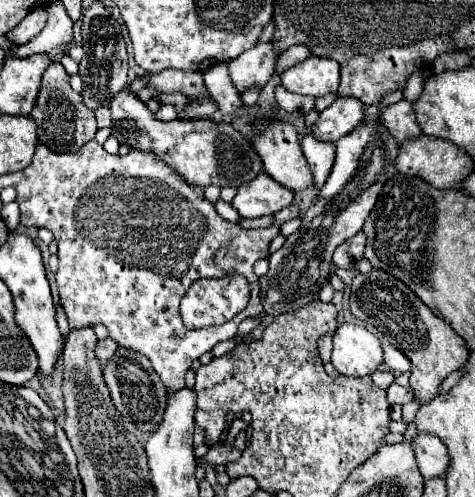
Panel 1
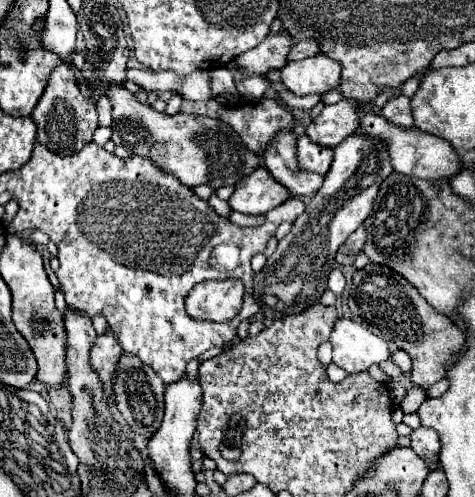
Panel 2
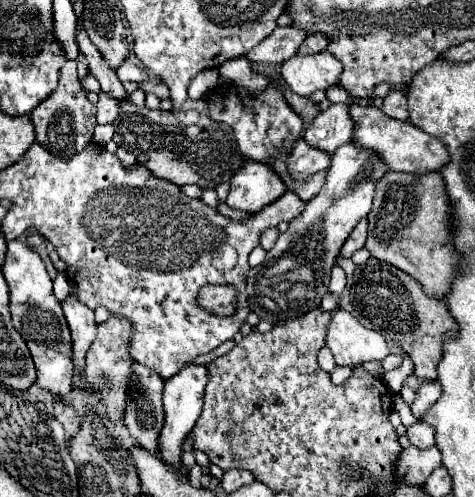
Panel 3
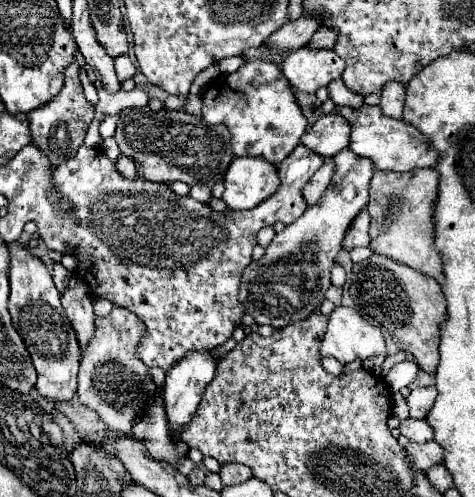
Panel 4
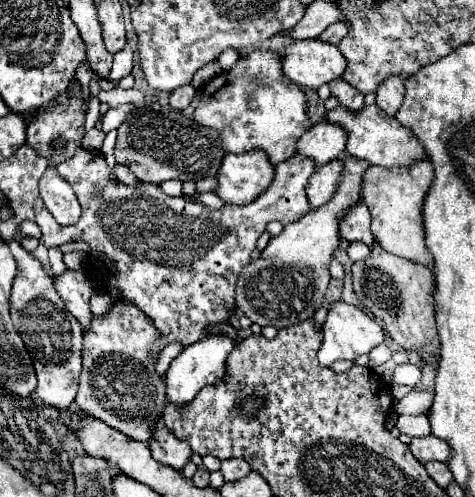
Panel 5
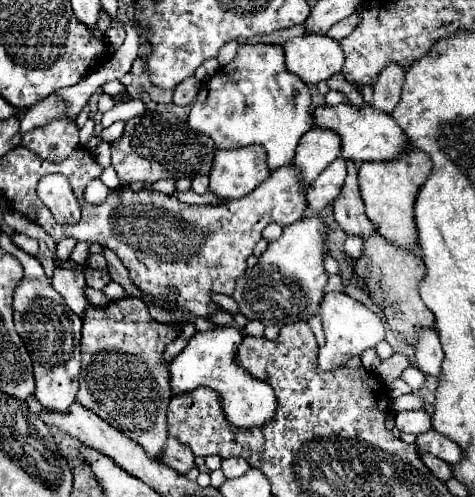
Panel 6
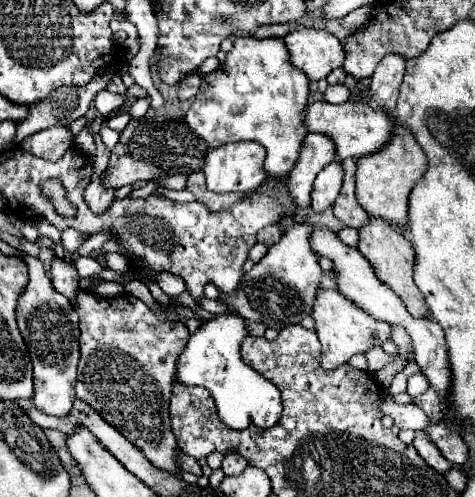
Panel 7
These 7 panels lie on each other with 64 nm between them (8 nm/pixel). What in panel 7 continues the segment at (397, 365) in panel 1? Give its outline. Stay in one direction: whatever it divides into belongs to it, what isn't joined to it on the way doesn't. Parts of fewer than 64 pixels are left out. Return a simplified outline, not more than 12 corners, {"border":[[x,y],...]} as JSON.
{"border":[[412,374],[408,378],[408,394],[418,396],[428,390],[424,374]]}

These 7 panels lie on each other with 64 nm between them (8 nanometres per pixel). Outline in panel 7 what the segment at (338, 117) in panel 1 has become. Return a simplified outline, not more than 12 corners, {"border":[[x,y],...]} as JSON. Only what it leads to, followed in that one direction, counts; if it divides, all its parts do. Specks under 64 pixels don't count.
{"border":[[308,132],[290,172],[298,210],[310,208],[318,172],[336,160],[328,136]]}

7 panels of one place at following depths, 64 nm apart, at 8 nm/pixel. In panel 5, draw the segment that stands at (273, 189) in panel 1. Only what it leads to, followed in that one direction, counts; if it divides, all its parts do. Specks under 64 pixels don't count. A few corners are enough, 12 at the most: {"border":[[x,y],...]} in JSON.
{"border":[[260,150],[226,154],[218,196],[254,202],[274,180]]}

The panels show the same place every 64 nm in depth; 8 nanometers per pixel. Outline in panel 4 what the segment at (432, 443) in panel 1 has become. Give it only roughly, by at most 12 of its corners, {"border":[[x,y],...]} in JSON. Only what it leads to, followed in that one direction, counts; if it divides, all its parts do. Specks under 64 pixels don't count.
{"border":[[404,420],[400,432],[424,444],[434,440],[434,430],[426,420]]}

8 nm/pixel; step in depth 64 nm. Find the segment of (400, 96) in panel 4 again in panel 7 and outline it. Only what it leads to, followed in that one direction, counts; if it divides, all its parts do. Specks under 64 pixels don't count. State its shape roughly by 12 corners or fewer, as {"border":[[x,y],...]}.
{"border":[[384,56],[372,76],[372,100],[394,110],[404,58]]}

